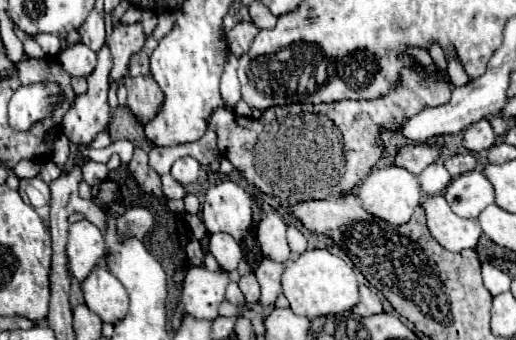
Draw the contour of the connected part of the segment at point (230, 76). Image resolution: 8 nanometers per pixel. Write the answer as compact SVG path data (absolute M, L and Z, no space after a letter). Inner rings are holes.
M228 53L226 69L224 69L222 83L220 83L220 95L224 101L224 109L228 109L228 111L234 111L236 103L242 99L240 97L240 83L236 77L236 67L238 67L238 59L232 53Z

